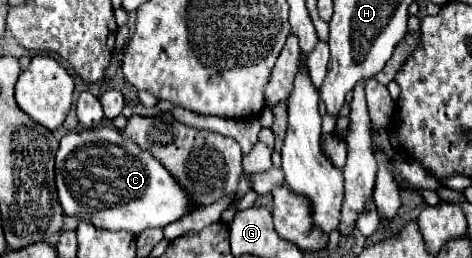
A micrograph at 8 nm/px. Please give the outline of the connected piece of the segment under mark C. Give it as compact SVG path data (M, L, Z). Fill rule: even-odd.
M110 126L72 132L60 140L56 154L56 186L64 214L92 222L96 228L128 230L132 234L140 234L146 228L164 228L188 214L194 204L178 180L174 180L162 162L158 162L158 158L146 150L140 150L132 138L126 138L120 130Z

